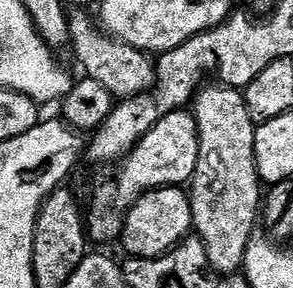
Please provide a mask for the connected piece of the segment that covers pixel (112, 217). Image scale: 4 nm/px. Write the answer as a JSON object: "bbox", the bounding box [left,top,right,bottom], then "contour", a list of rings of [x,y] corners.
{"bbox":[84,108,197,243],"contour":[[[183,108],[164,115],[135,144],[134,151],[122,159],[122,171],[115,178],[106,178],[95,184],[90,194],[90,211],[86,210],[84,214],[85,233],[89,241],[117,243],[122,237],[124,215],[134,202],[149,190],[163,190],[166,186],[181,187],[189,183],[196,168],[197,154],[197,122],[193,113]]]}

